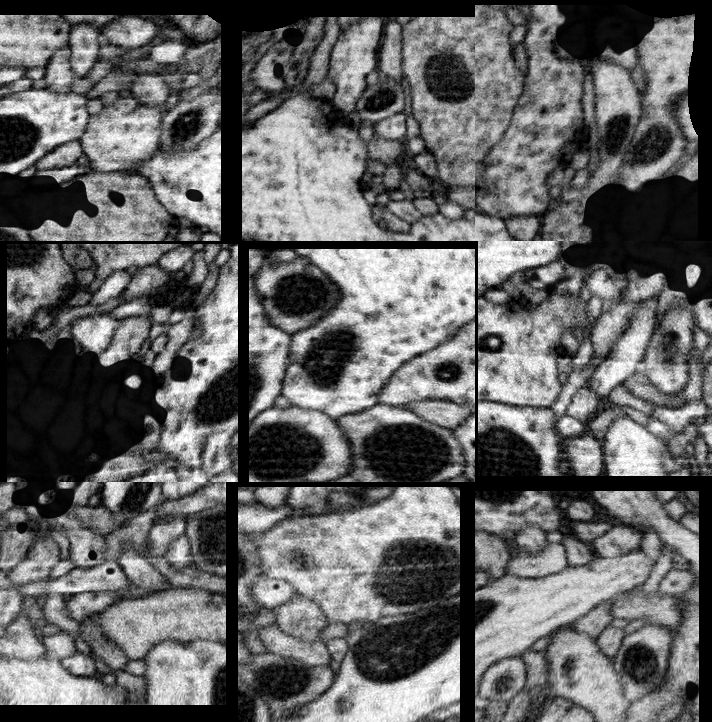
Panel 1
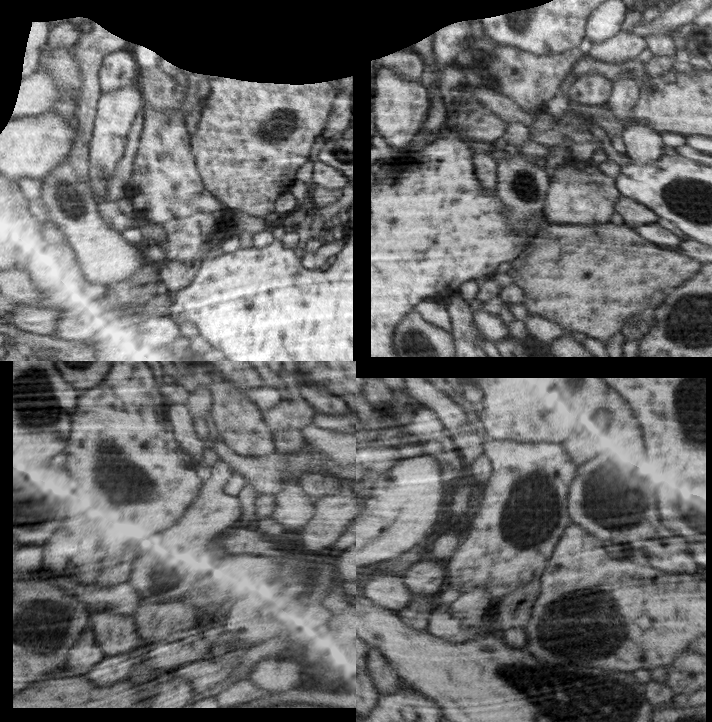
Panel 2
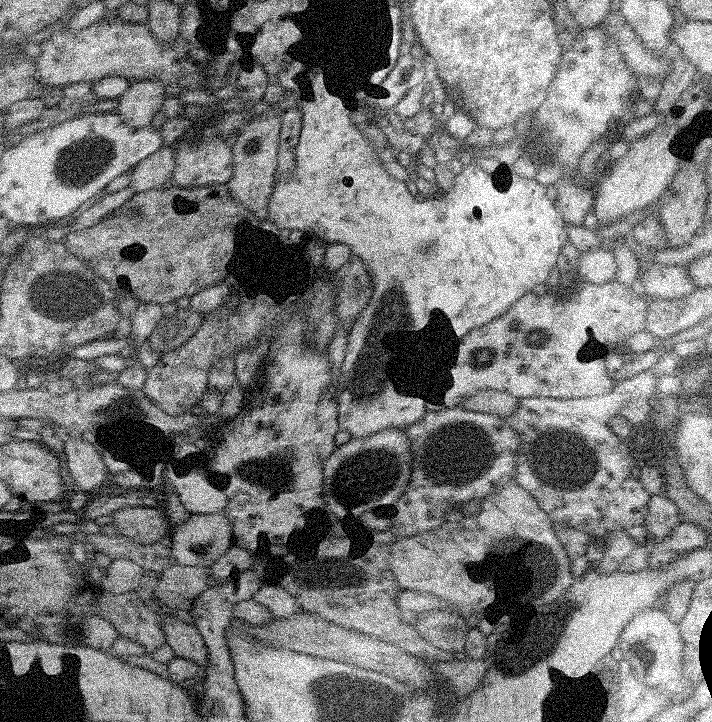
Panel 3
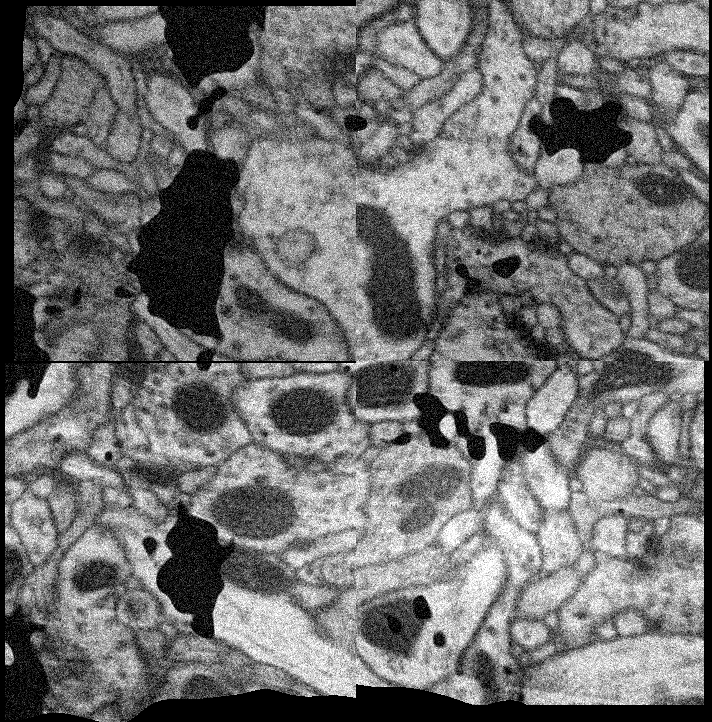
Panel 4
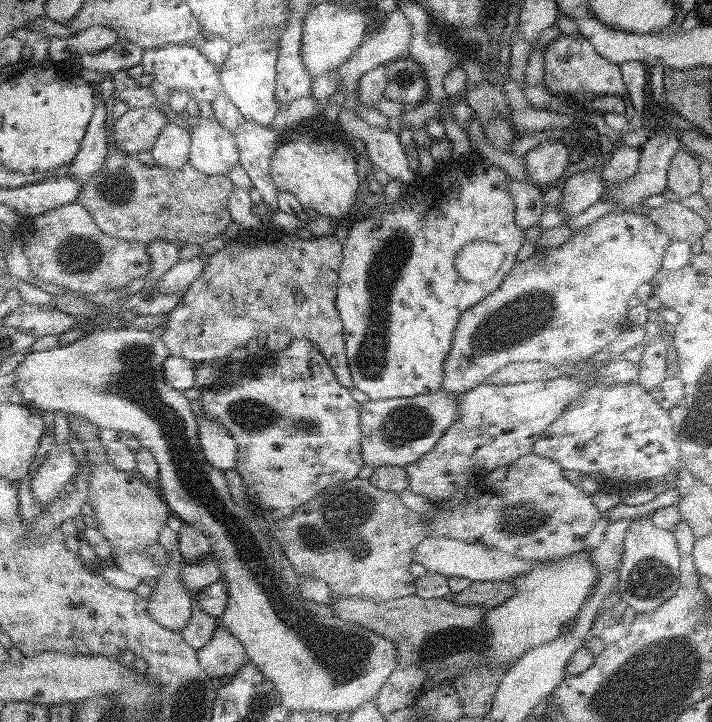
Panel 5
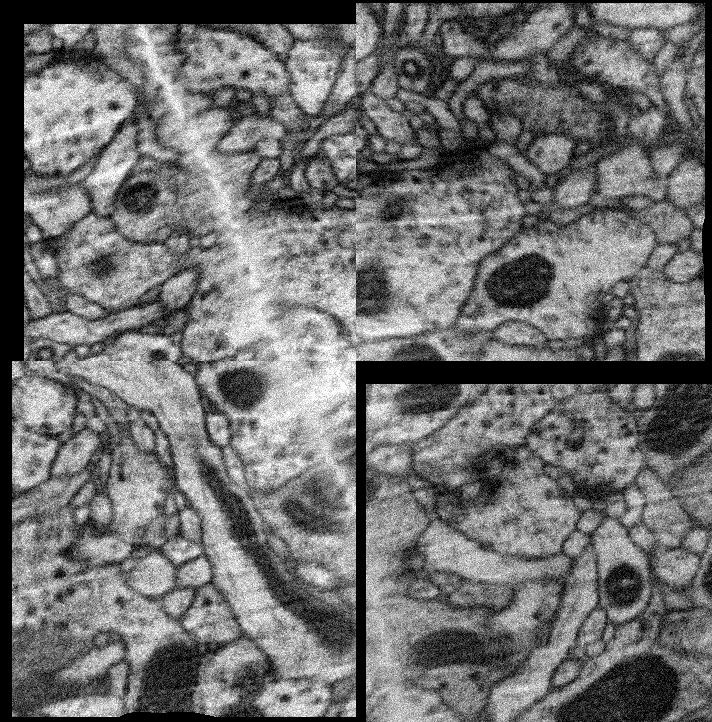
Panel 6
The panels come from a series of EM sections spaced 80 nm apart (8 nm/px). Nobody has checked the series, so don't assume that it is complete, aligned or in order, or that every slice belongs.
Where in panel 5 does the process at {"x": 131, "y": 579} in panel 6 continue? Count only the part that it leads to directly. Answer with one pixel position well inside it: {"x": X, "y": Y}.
{"x": 173, "y": 603}

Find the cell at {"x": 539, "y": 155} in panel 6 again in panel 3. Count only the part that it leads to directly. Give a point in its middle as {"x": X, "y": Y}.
{"x": 571, "y": 203}

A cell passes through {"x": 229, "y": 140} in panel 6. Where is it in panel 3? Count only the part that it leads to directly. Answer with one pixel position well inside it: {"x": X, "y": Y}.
{"x": 257, "y": 148}

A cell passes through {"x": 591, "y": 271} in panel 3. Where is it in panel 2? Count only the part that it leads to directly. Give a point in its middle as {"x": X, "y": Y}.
{"x": 159, "y": 331}

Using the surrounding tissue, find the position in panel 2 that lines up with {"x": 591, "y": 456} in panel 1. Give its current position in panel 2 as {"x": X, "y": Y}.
{"x": 458, "y": 497}

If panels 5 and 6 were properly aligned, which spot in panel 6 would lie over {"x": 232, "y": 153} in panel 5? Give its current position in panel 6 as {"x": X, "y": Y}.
{"x": 273, "y": 134}

